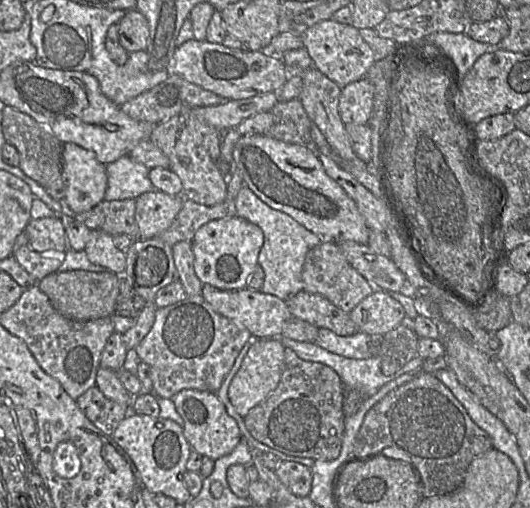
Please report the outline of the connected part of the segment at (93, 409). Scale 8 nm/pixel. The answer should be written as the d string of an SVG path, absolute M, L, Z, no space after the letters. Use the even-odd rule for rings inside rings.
M91 387L76 399L85 416L103 433L112 436L119 423L132 412L132 404L124 405L106 398L96 387Z

